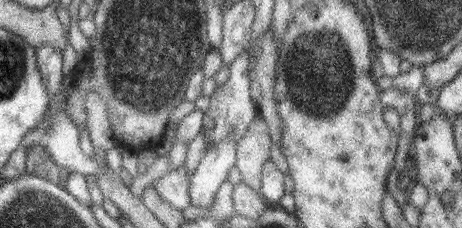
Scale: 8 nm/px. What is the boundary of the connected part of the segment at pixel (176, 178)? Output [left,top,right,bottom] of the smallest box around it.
[153,166,192,210]

